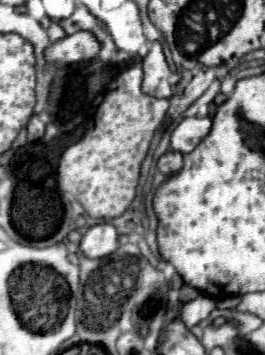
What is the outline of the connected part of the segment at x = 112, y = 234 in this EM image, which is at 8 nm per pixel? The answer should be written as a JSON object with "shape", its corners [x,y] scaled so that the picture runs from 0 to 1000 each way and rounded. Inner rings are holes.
{"shape":[[[362,631],[309,665],[302,704],[325,727],[400,727],[445,699],[445,654],[423,631]]]}

